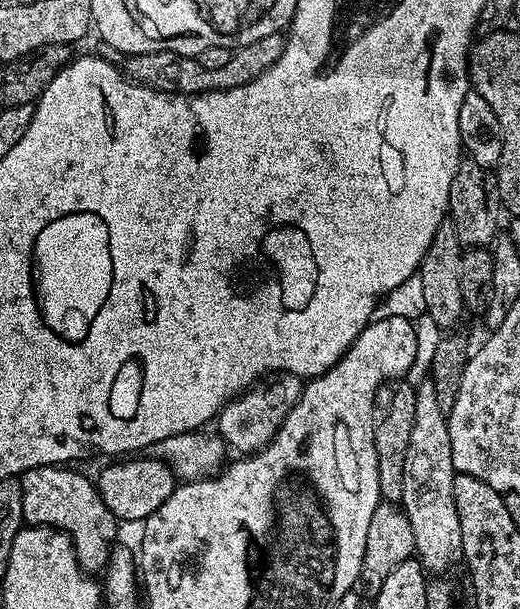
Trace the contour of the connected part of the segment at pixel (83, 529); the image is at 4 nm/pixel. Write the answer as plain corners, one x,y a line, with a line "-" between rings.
48,464
21,473
19,479
23,490
23,518
26,525
57,528
60,532
67,533
77,555
77,565
87,574
101,574
104,573
105,567
109,564
109,556
113,553
115,547
113,539
117,536
119,521
111,514
111,510
107,510
96,483
90,477
88,480
83,473
76,472
73,468
76,467

